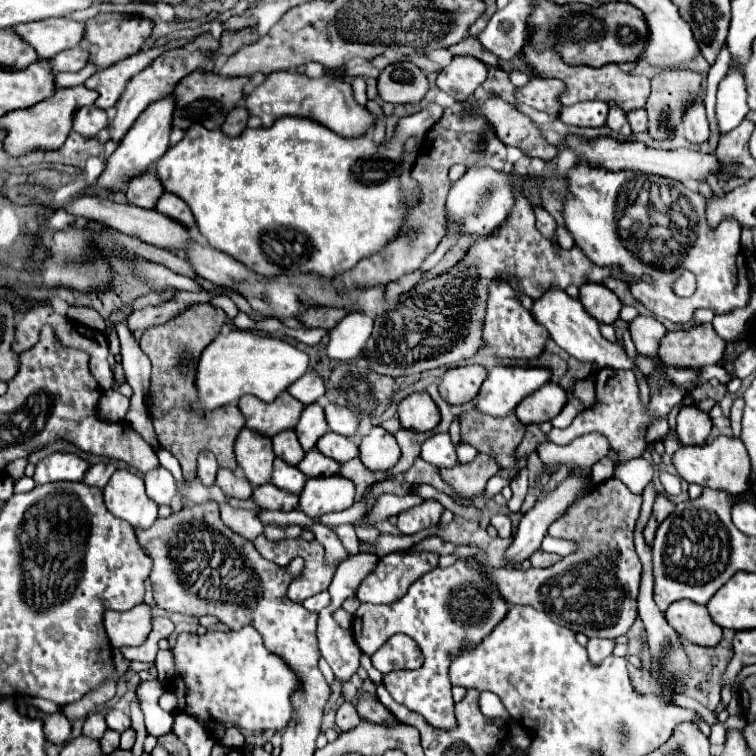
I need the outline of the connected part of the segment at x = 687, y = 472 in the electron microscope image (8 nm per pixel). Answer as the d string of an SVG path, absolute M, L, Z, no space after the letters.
M718 437L706 445L680 447L674 453L672 463L674 463L678 475L688 483L698 483L702 487L720 487L732 495L742 495L744 491L748 491L748 475L750 475L748 453L740 439Z

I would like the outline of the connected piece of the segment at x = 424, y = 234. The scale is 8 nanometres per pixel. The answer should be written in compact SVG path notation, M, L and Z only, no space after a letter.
M454 103L452 107L444 109L442 119L426 133L424 143L420 147L418 159L412 167L412 177L420 183L422 197L418 205L408 209L408 219L404 231L386 245L380 253L362 259L354 269L346 271L344 275L336 277L338 285L344 287L360 287L360 285L376 285L376 283L390 283L402 277L406 271L418 269L428 253L436 249L440 239L444 237L444 203L450 189L448 169L456 163L466 167L470 165L490 165L494 169L502 169L506 165L506 145L496 139L496 133L482 117L474 117L462 111L462 103Z

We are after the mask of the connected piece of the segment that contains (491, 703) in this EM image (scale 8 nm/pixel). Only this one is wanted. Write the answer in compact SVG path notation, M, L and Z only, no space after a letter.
M482 693L480 695L480 709L482 709L482 713L486 715L486 717L500 717L500 719L504 719L506 723L516 723L508 713L506 713L506 709L504 709L504 705L500 703L500 697L498 695L494 695L494 693Z

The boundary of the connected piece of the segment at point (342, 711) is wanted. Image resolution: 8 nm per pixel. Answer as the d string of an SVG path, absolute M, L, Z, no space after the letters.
M348 701L342 703L340 709L336 711L336 725L338 725L342 731L348 731L348 729L356 727L360 721L362 721L362 719L360 719L356 707L354 707L352 703L348 703Z

